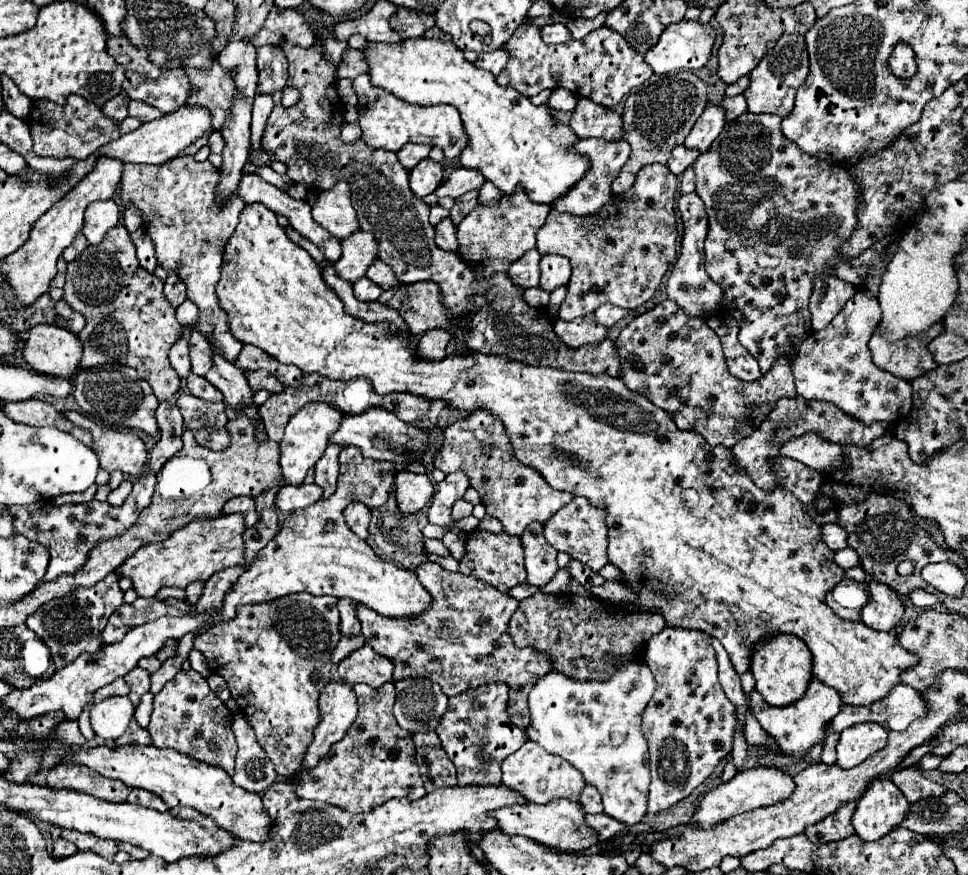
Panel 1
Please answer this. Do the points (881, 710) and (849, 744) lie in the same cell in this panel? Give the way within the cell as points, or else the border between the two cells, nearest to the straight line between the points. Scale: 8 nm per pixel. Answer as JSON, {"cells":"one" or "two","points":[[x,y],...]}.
{"cells":"two","points":[[839,734],[842,733],[844,729],[852,727],[852,725],[865,722],[876,722],[880,725],[887,727],[889,730]]}

